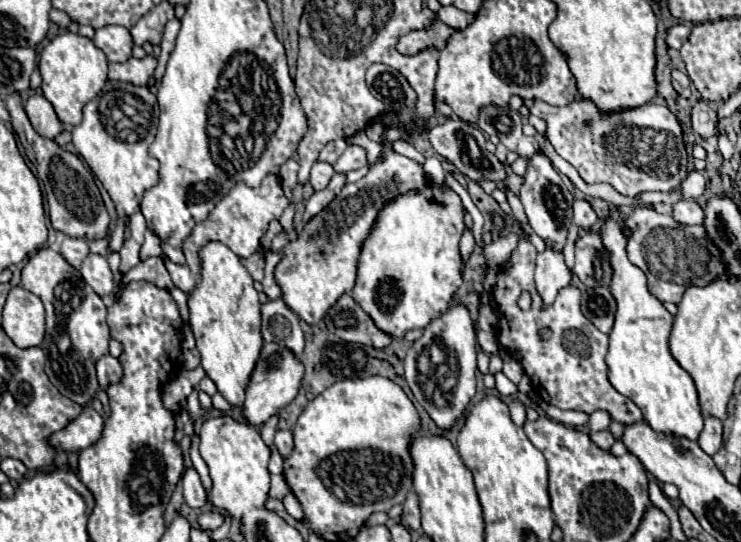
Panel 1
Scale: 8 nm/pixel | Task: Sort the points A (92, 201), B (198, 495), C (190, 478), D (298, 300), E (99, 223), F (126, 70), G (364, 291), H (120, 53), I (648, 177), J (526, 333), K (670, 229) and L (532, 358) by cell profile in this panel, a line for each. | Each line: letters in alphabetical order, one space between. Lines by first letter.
A E
B C
D
F
G
H
I
J L
K

